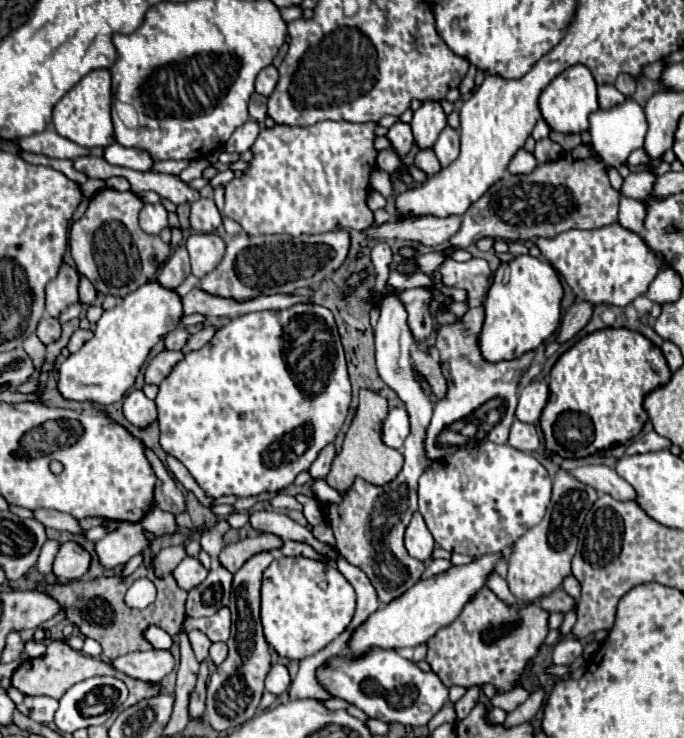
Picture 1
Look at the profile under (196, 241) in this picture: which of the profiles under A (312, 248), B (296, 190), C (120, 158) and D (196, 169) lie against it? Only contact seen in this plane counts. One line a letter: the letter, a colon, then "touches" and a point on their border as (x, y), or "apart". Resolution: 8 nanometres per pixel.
A: touches (219, 261)
B: apart
C: apart
D: apart

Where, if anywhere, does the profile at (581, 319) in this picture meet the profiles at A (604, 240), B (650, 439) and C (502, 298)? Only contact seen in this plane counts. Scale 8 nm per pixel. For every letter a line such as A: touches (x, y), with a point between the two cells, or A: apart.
A: touches (585, 301)
B: apart
C: touches (558, 326)

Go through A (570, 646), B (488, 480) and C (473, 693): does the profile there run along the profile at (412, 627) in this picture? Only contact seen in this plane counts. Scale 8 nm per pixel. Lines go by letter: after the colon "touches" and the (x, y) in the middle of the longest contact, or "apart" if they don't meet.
A: apart
B: touches (490, 552)
C: apart

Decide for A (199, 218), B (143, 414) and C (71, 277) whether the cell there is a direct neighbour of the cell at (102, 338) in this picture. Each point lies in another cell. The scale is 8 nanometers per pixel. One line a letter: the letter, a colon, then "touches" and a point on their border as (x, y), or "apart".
A: apart
B: touches (126, 394)
C: apart

